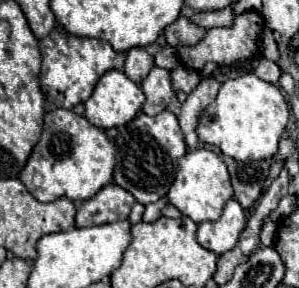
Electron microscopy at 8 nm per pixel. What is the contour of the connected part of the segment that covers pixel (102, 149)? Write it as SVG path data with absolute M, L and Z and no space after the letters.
M57 108L45 114L43 134L35 144L27 164L23 166L19 180L39 202L53 202L57 198L83 202L95 196L103 186L111 184L113 168L115 146L109 142L105 132L91 126L83 116L77 116L71 110Z

